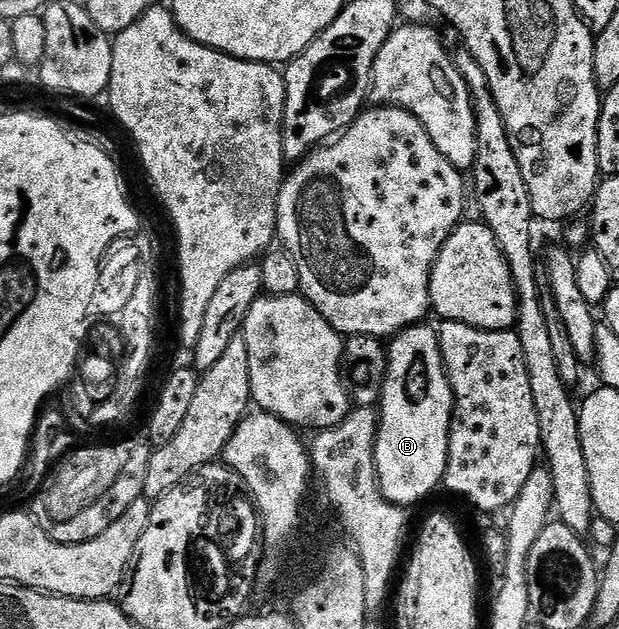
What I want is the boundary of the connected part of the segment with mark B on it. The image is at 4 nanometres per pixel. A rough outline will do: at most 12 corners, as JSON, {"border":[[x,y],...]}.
{"border":[[435,326],[387,344],[376,476],[412,509],[444,482],[452,386]]}

